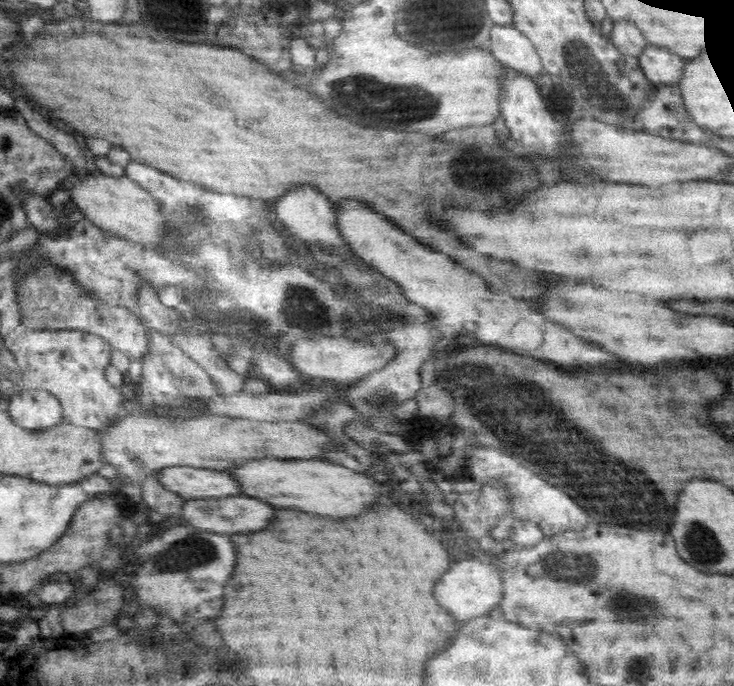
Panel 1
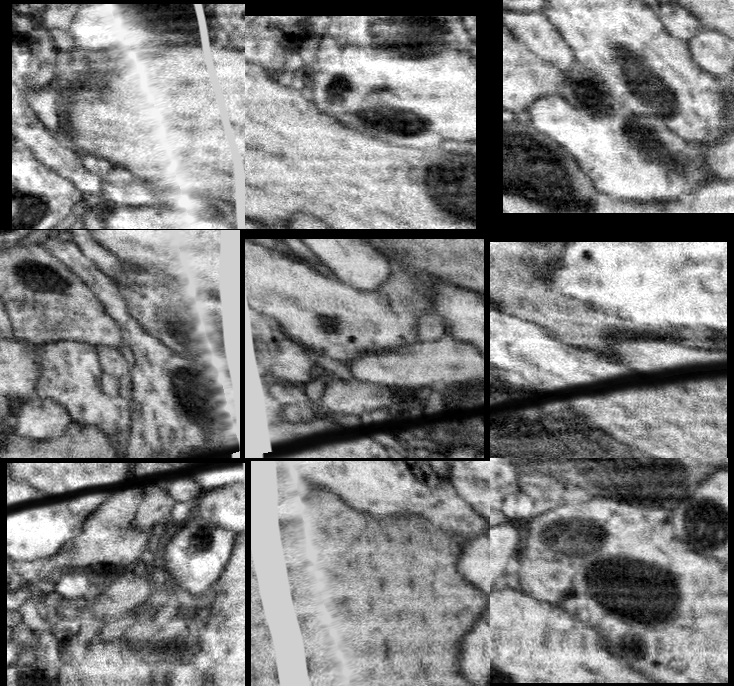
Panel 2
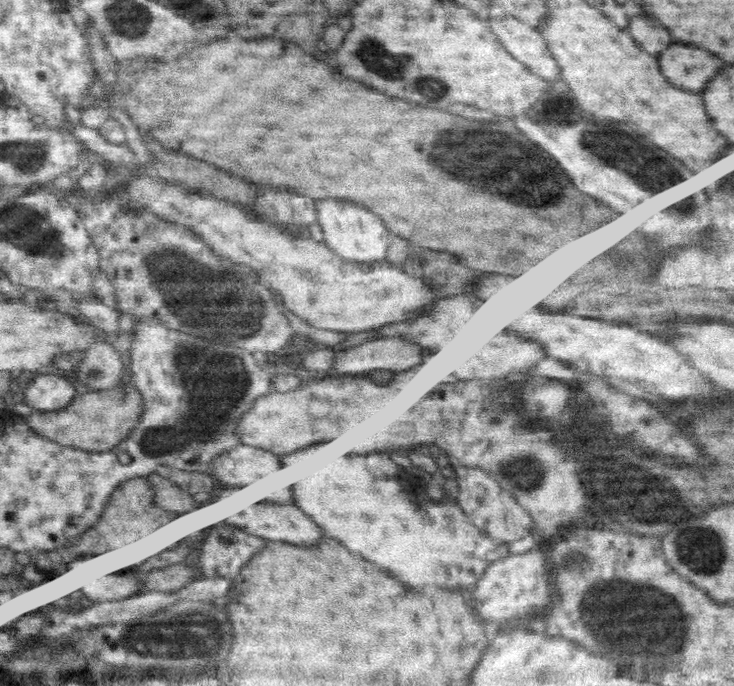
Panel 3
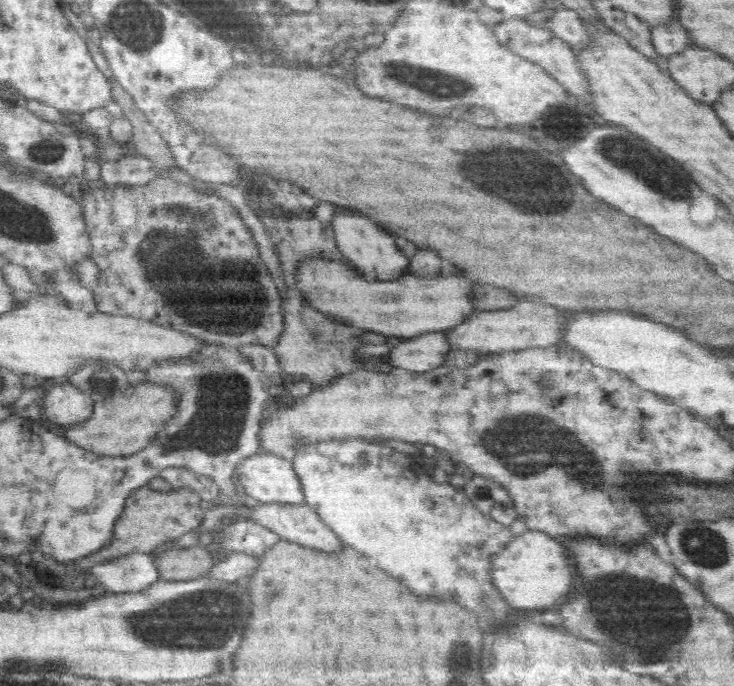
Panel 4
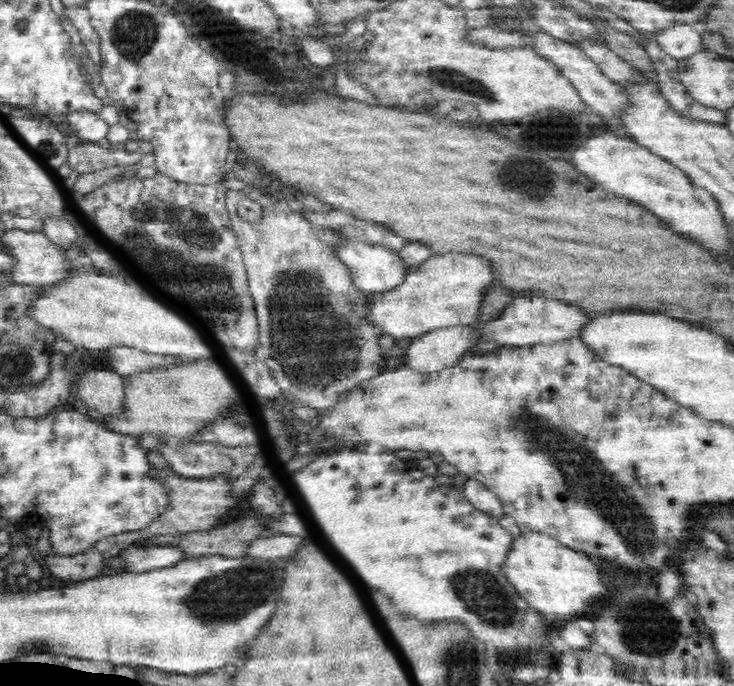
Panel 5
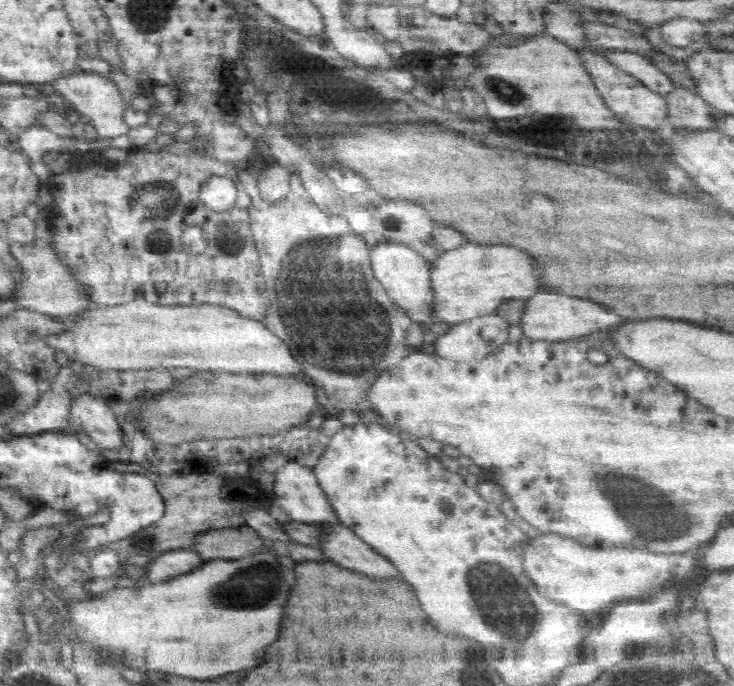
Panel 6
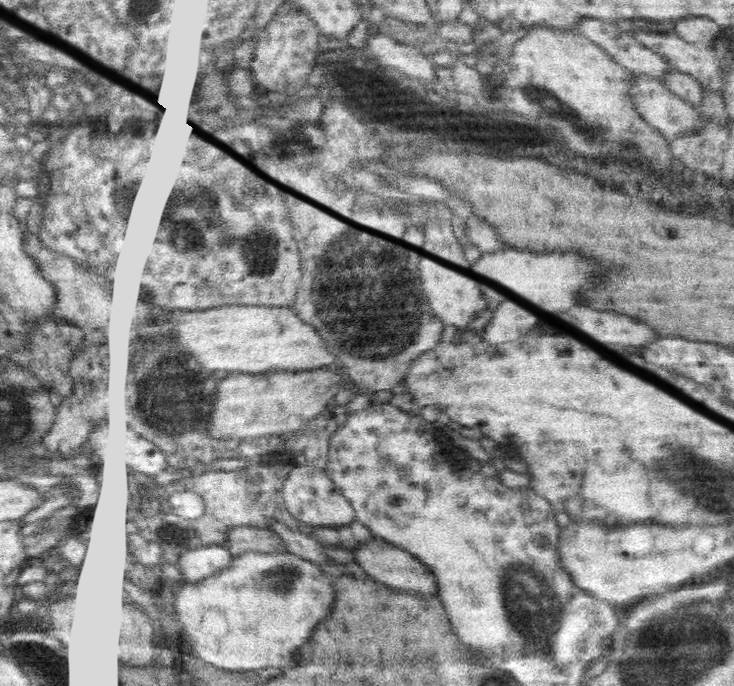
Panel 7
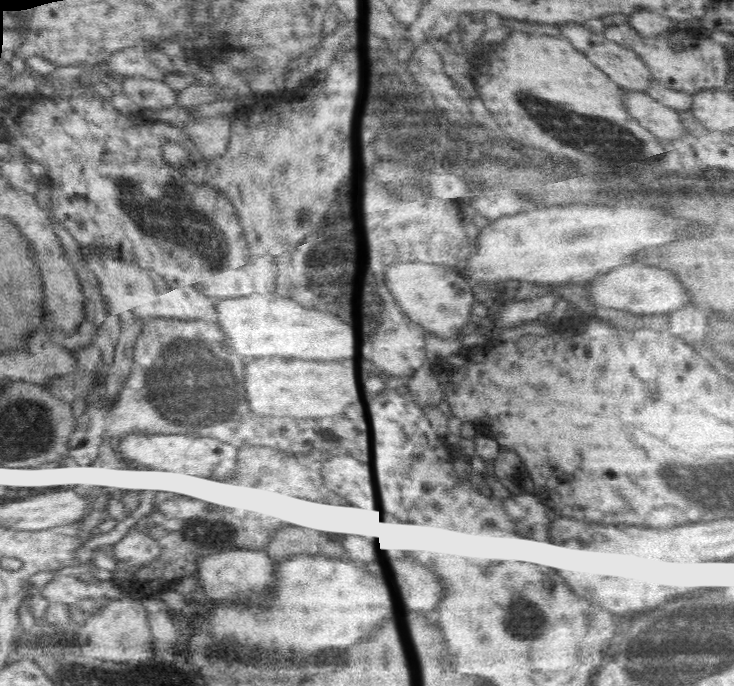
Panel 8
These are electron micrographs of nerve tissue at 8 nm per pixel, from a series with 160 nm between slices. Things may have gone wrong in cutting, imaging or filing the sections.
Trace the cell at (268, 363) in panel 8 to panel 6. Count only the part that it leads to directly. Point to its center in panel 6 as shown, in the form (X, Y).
(211, 406)

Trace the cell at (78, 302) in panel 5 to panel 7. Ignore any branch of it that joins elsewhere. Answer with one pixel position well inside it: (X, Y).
(257, 338)

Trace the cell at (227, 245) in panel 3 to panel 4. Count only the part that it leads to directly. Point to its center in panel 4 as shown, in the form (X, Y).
(413, 307)

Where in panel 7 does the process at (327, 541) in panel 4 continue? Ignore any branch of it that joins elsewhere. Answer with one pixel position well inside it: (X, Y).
(395, 566)

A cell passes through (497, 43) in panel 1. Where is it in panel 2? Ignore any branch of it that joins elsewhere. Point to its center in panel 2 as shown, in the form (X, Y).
(534, 28)

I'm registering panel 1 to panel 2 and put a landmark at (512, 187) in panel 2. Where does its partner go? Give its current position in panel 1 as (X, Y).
(493, 195)

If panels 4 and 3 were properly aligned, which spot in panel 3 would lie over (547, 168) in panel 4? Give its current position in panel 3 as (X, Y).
(540, 157)

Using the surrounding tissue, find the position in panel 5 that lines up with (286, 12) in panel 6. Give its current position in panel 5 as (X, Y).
(263, 20)

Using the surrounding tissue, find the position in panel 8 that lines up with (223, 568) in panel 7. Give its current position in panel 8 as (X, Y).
(238, 575)

